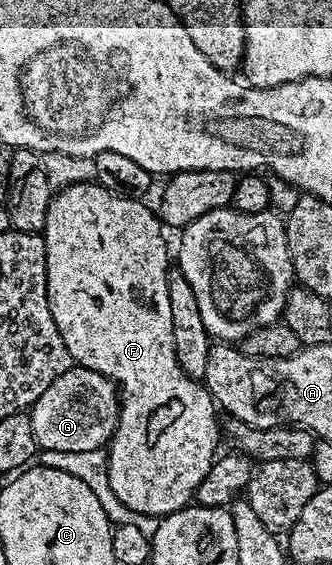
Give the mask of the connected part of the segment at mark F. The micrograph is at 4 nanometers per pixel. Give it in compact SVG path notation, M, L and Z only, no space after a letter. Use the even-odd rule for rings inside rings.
M99 183L72 184L59 190L53 196L50 207L46 211L46 223L42 230L44 238L44 246L46 247L46 267L48 268L48 302L50 303L50 311L54 315L54 323L58 327L58 331L65 341L68 333L72 333L72 317L68 317L68 309L72 309L72 301L68 301L68 273L72 273L72 269L68 269L68 265L72 265L72 261L92 261L92 269L76 269L76 273L92 273L92 289L84 289L84 293L92 293L92 313L84 313L84 357L79 357L75 364L84 366L90 371L101 373L116 383L119 392L122 394L122 409L132 421L120 419L116 429L107 446L106 452L108 456L108 470L110 487L113 488L114 495L118 497L131 511L140 512L146 516L156 516L165 518L169 513L176 513L185 508L195 498L198 483L202 483L202 479L206 479L206 475L210 471L212 462L218 456L216 448L220 445L220 437L222 441L222 425L218 420L216 422L216 413L218 414L218 406L213 400L211 394L204 387L198 388L197 382L191 377L186 376L182 371L182 367L176 358L174 351L174 327L170 327L170 293L168 291L168 279L170 276L170 268L168 269L168 245L164 242L164 233L160 230L160 221L143 205L143 200L137 199L132 195L121 195L119 193L111 193ZM196 397L196 421L172 421L179 411L180 405L188 405ZM144 413L148 417L152 417L156 413L156 417L160 421L140 421L144 417Z

